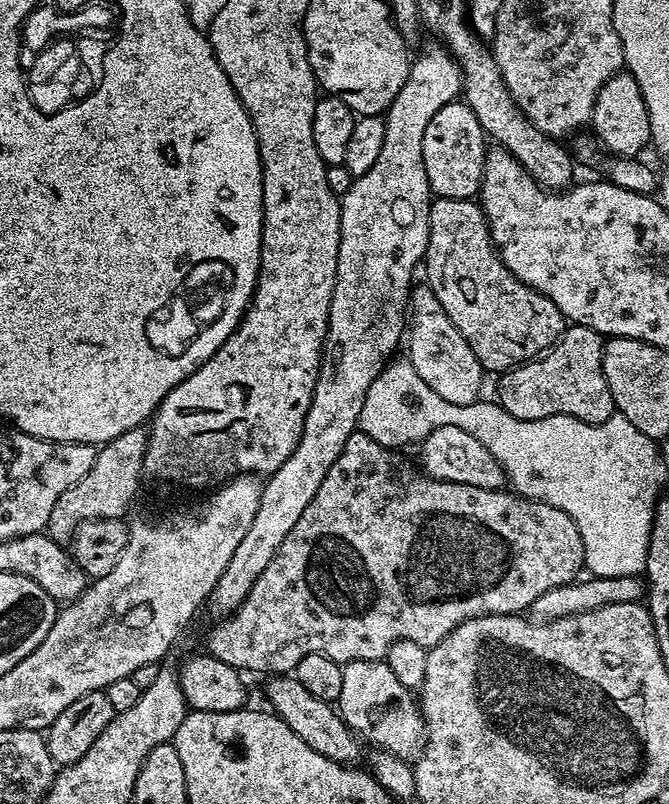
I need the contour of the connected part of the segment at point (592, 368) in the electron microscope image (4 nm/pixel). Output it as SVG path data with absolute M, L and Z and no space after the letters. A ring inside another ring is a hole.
M581 324L565 327L560 339L542 356L535 360L527 360L517 368L510 368L507 372L499 373L496 384L496 396L500 407L519 420L541 420L551 416L569 416L578 418L587 424L601 424L606 422L616 412L616 404L610 394L610 386L606 386L606 374L602 370L604 361L604 346L606 340L599 332Z

